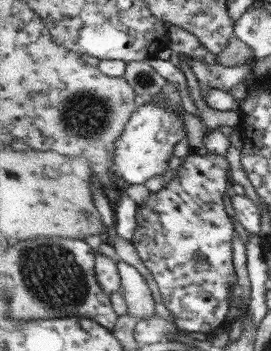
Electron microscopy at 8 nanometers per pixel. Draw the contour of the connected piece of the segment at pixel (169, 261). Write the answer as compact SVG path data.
M192 151L183 157L178 173L161 190L151 193L145 205L137 210L137 229L133 244L139 251L151 276L158 285L162 303L177 323L181 333L211 333L219 330L227 322L229 302L231 301L231 284L237 282L233 267L233 234L235 225L227 215L223 195L232 187L233 181L227 179L230 170L226 157L209 152L201 156Z

